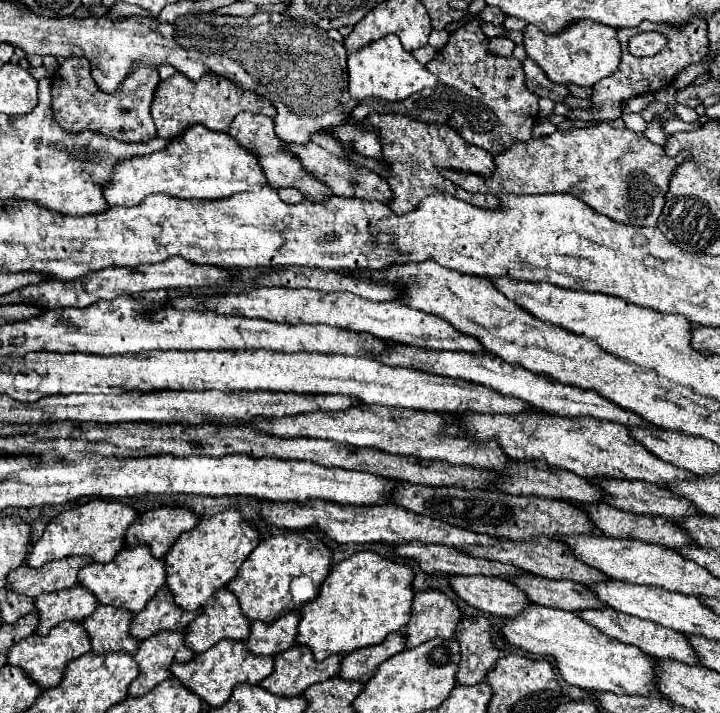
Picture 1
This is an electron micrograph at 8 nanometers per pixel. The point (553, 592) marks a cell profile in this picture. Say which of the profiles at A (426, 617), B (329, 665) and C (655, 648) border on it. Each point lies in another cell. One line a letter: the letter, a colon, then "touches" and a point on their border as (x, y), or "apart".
A: apart
B: apart
C: touches (591, 608)

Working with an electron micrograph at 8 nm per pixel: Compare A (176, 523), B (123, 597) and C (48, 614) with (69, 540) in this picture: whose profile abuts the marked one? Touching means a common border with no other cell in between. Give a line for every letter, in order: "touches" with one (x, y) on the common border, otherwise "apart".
A: touches (127, 530)
B: touches (111, 560)
C: apart

